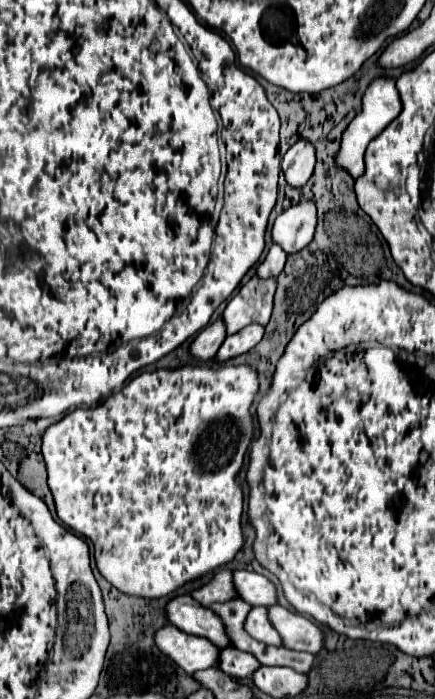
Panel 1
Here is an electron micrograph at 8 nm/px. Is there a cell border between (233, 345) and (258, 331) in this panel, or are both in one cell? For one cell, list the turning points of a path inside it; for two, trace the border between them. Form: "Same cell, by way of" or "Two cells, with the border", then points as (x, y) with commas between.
Same cell, by way of (246, 344)

